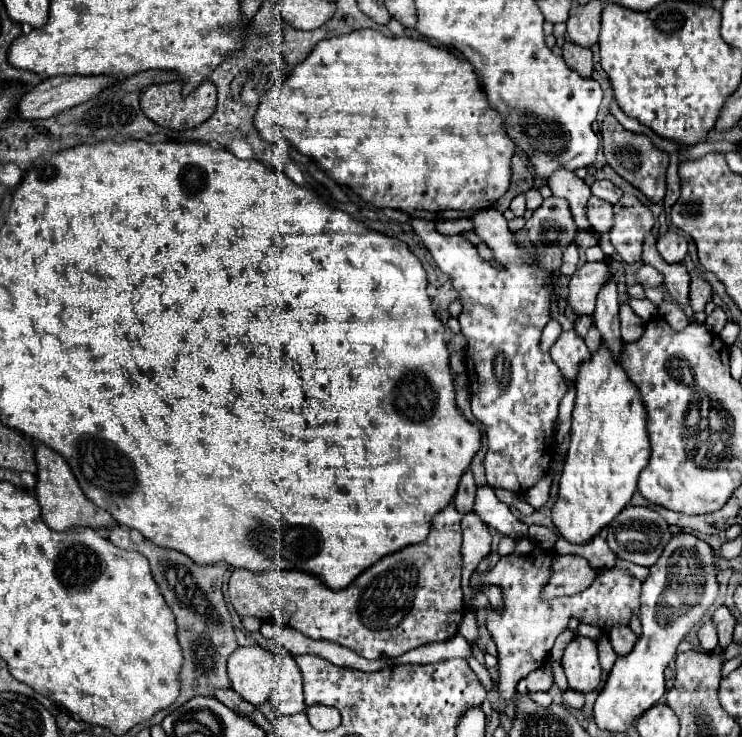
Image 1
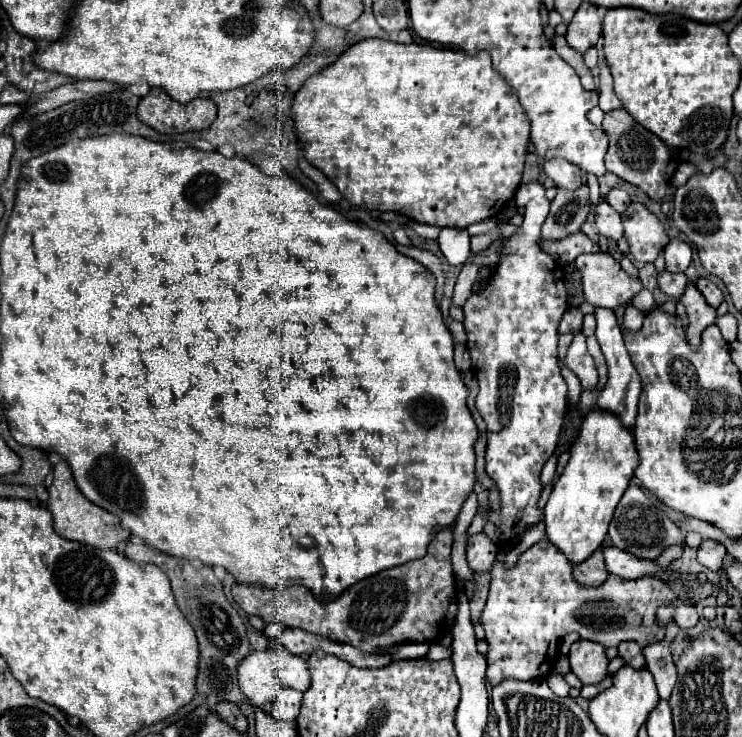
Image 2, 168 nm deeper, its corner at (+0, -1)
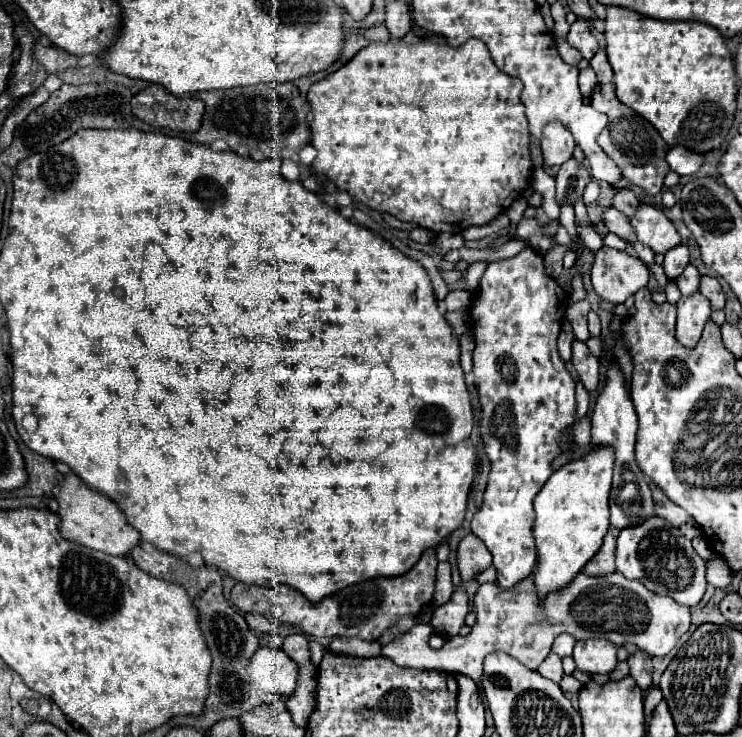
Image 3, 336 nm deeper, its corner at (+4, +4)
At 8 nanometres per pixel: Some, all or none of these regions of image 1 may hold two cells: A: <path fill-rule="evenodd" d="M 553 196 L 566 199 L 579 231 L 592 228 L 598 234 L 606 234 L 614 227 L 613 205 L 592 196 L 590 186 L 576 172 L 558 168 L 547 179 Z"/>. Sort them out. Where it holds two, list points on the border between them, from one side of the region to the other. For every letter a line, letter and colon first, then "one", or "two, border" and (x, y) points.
A: two, border (591, 195), (586, 204), (586, 218), (589, 228)

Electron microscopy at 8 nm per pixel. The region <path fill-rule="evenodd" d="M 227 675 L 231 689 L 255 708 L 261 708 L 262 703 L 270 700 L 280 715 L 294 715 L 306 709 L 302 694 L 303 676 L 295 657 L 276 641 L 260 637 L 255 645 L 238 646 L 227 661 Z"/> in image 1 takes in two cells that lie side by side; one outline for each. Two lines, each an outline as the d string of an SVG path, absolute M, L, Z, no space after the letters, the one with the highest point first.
M260 637L259 643L263 648L272 652L281 662L281 670L269 698L276 713L280 715L294 715L305 710L302 694L303 676L300 674L295 657L276 641Z
M260 643L238 646L227 661L231 689L255 708L269 700L281 662Z

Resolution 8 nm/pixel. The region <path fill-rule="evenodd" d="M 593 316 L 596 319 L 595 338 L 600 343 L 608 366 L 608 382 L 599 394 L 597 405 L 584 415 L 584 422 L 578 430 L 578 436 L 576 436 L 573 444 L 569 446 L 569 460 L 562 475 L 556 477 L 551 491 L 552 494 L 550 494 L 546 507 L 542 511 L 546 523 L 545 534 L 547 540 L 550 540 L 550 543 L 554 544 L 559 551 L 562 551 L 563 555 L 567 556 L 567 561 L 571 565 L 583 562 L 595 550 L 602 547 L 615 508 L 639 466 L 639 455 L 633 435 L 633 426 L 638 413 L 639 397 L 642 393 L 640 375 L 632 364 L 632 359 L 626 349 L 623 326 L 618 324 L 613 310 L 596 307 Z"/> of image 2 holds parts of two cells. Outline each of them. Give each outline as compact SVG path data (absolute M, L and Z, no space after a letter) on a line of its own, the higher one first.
M596 307L593 316L596 319L595 338L600 343L606 359L606 365L608 366L608 382L604 390L599 394L596 406L609 412L614 412L615 415L618 415L619 419L622 419L624 426L633 429L638 413L637 406L640 394L642 393L642 386L640 375L636 371L634 364L632 364L632 359L626 349L623 326L618 324L612 309Z
M593 407L584 417L584 422L578 430L578 436L573 444L569 446L569 460L562 472L556 477L554 487L542 511L545 520L545 534L547 540L567 556L567 561L571 565L579 564L589 558L595 550L602 547L604 543L610 521L612 521L615 508L619 500L626 492L630 481L634 476L636 468L639 466L639 455L636 447L633 429L622 424L622 419L614 412L609 412L600 407Z

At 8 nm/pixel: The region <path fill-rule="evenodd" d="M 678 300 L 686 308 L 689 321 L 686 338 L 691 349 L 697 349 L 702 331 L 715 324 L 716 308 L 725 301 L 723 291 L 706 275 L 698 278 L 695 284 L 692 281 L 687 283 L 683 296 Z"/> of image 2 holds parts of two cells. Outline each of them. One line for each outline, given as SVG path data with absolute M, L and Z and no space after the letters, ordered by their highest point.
M702 276L696 280L696 288L701 292L702 297L706 299L706 303L710 307L716 309L720 303L725 301L723 291L718 286L709 280L708 276Z
M692 281L687 283L683 296L678 300L686 308L689 321L686 338L691 349L697 349L701 344L702 331L715 324L717 318L716 309L706 303L706 299L702 297L701 292L697 290Z

